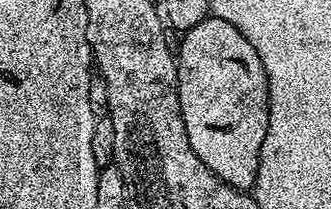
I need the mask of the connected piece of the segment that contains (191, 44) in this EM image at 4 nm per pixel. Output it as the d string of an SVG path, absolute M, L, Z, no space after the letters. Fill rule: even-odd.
M207 16L200 24L196 24L196 28L185 31L181 35L182 43L176 46L176 61L178 64L178 95L180 96L180 112L184 116L184 128L188 132L188 144L192 144L192 152L196 152L196 156L200 156L200 160L204 160L204 164L212 173L224 180L232 188L237 190L249 191L253 187L258 169L260 168L260 148L264 148L264 136L268 132L268 112L270 111L270 81L266 78L264 72L264 64L260 60L260 56L256 52L256 48L252 48L252 44L248 44L248 40L236 28L232 28L232 24L228 24L228 20Z

